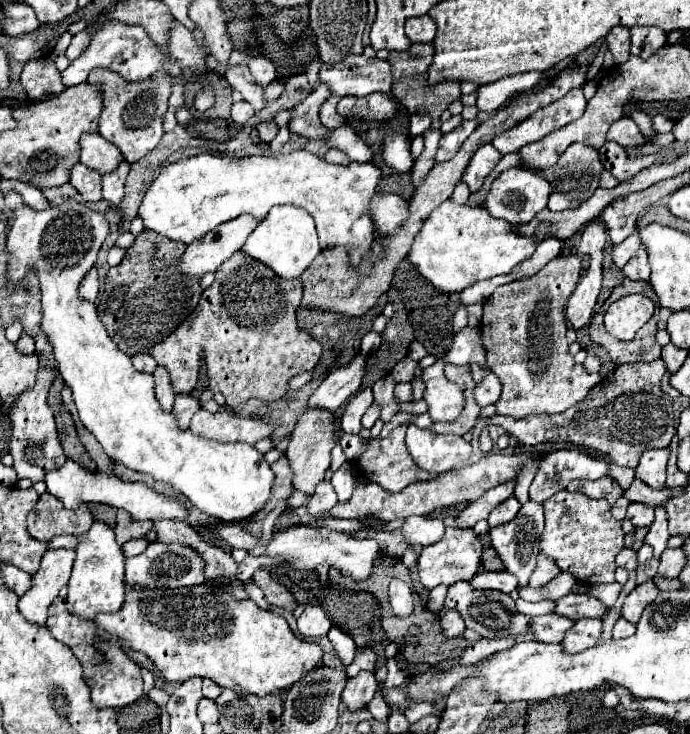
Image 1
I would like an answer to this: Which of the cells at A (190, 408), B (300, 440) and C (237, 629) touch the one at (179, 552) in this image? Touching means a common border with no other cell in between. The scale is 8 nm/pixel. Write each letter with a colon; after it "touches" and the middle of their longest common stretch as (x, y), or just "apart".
A: apart
B: apart
C: touches (163, 587)

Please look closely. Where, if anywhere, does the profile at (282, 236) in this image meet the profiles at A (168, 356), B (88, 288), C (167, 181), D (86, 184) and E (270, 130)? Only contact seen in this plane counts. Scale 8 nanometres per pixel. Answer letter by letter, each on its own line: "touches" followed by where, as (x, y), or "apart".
A: touches (267, 265)
B: apart
C: touches (302, 209)
D: apart
E: apart

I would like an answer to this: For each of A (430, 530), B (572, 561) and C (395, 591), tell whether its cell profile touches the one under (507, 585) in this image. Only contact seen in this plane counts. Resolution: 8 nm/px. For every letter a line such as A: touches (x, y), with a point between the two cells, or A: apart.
A: apart
B: apart
C: apart

